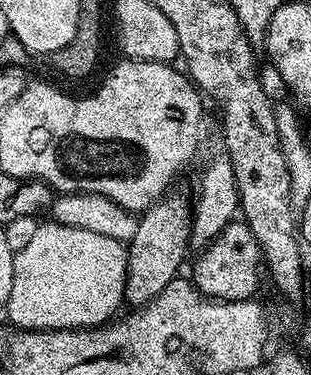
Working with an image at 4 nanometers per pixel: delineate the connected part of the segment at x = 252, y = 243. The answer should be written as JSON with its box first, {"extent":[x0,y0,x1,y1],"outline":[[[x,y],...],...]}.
{"extent":[191,220,263,302],"outline":[[[234,220],[227,224],[223,232],[208,246],[200,251],[201,254],[193,262],[193,274],[191,281],[200,294],[206,294],[208,298],[217,298],[220,302],[234,302],[235,300],[247,300],[256,295],[257,285],[263,282],[263,259],[261,249],[251,232],[251,228],[243,220]]]}

